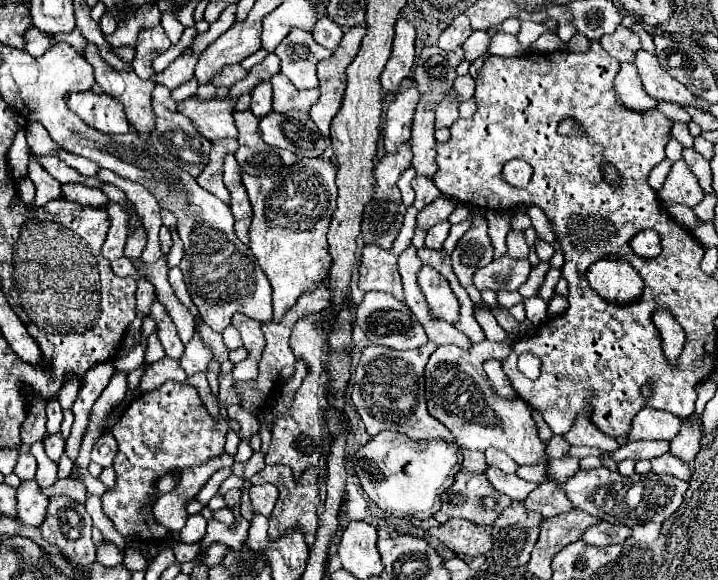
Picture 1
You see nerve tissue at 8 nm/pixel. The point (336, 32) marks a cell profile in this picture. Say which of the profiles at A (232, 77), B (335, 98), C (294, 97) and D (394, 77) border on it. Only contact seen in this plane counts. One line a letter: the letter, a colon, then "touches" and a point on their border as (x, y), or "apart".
A: apart
B: touches (339, 41)
C: apart
D: apart

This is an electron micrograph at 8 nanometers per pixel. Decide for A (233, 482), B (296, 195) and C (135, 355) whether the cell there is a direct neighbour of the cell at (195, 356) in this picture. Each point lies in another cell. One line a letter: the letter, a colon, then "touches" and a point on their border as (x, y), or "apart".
A: apart
B: apart
C: apart

